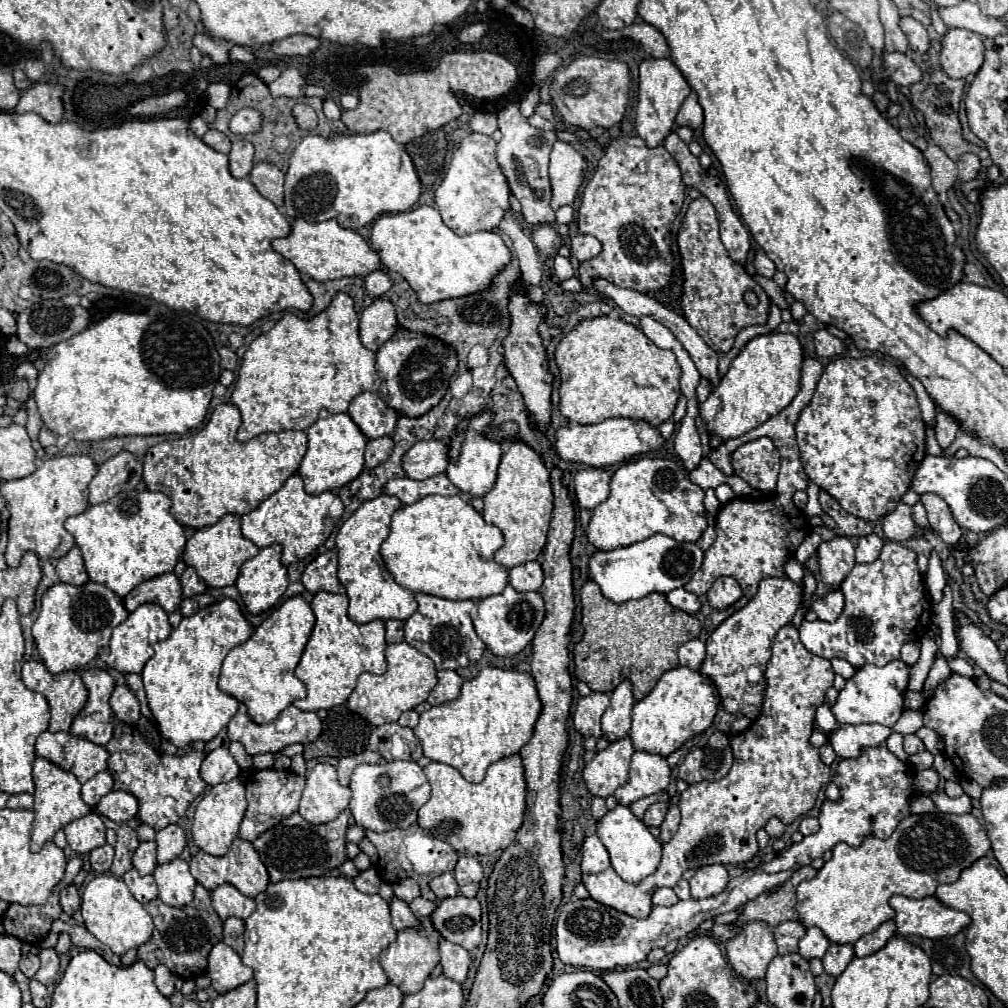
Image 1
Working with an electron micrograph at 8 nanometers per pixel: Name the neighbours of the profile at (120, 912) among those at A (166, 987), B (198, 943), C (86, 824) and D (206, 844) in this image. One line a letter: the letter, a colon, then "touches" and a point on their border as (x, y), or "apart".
A: apart
B: touches (153, 925)
C: apart
D: apart

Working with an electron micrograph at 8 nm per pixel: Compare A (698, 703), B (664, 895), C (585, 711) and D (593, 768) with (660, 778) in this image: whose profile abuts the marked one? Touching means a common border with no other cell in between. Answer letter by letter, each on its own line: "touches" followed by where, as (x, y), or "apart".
A: touches (651, 752)
B: apart
C: apart
D: touches (628, 773)

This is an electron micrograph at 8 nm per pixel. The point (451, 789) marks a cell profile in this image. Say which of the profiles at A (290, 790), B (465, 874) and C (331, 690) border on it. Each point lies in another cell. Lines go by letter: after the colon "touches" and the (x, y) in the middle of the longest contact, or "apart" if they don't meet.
A: apart
B: touches (468, 855)
C: apart

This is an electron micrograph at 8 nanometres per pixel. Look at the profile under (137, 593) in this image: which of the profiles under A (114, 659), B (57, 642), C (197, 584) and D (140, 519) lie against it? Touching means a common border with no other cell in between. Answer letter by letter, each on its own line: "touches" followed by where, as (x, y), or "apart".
A: touches (151, 602)
B: touches (125, 605)
C: touches (181, 588)
D: touches (146, 580)

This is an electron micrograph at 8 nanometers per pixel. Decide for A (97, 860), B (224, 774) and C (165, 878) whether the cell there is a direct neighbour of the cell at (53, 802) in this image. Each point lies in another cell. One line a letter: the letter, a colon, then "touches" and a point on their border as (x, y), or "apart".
A: apart
B: apart
C: apart

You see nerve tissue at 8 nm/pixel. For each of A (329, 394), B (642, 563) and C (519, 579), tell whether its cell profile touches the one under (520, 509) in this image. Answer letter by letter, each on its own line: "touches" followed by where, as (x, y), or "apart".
A: apart
B: apart
C: touches (523, 563)

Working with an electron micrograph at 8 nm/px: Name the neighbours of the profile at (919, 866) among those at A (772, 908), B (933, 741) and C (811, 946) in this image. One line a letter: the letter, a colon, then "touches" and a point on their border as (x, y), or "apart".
A: touches (796, 896)
B: apart
C: touches (822, 931)

